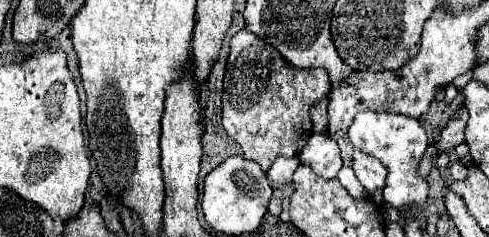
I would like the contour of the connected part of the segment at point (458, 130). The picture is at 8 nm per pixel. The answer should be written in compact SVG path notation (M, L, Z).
M460 107L460 117L452 123L448 123L448 127L442 131L440 135L440 141L436 143L436 151L438 153L444 153L448 149L454 149L456 145L464 143L464 121L466 121L466 113L462 113L464 107Z

